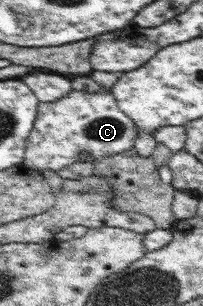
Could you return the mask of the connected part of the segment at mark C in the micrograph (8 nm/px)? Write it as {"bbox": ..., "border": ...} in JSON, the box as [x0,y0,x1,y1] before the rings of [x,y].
{"bbox":[22,89,137,172],"border":[[[73,89],[57,102],[38,102],[22,164],[39,172],[59,171],[71,163],[79,164],[78,156],[83,151],[91,153],[94,159],[124,153],[134,146],[135,138],[137,129],[133,121],[119,110],[116,98],[109,89],[95,94]]]}

